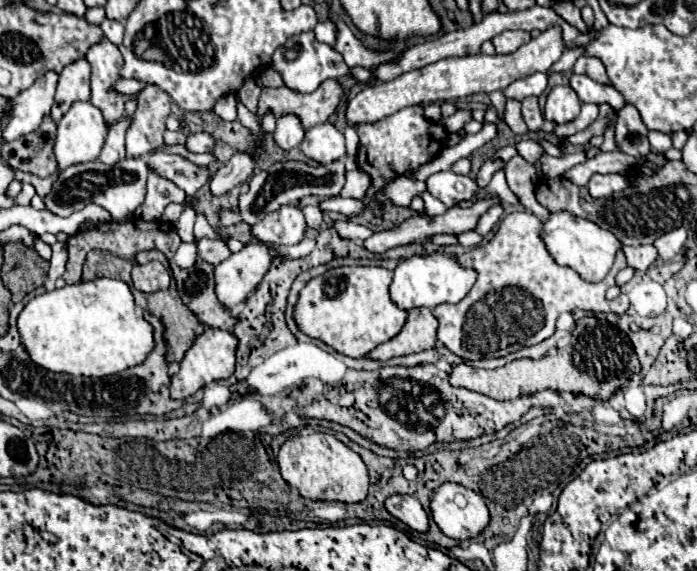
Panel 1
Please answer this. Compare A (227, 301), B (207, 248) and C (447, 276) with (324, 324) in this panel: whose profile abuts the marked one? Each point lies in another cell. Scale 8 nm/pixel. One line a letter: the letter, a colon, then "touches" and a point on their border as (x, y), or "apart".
A: apart
B: apart
C: touches (391, 298)

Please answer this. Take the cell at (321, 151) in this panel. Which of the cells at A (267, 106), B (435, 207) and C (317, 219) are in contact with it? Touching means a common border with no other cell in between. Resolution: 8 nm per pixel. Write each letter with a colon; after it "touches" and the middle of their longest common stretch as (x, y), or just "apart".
A: touches (316, 125)
B: apart
C: apart

